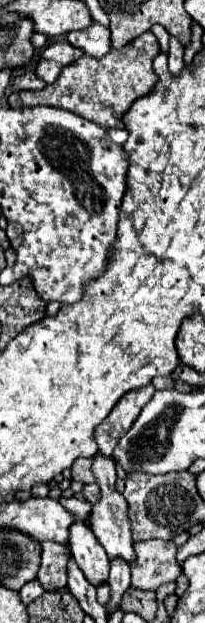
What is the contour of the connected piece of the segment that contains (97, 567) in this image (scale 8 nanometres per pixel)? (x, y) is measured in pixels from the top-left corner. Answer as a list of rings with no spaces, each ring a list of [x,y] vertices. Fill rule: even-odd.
[[[77,520],[73,522],[73,528],[69,528],[69,548],[77,566],[93,586],[99,586],[107,580],[109,558],[85,522]]]

